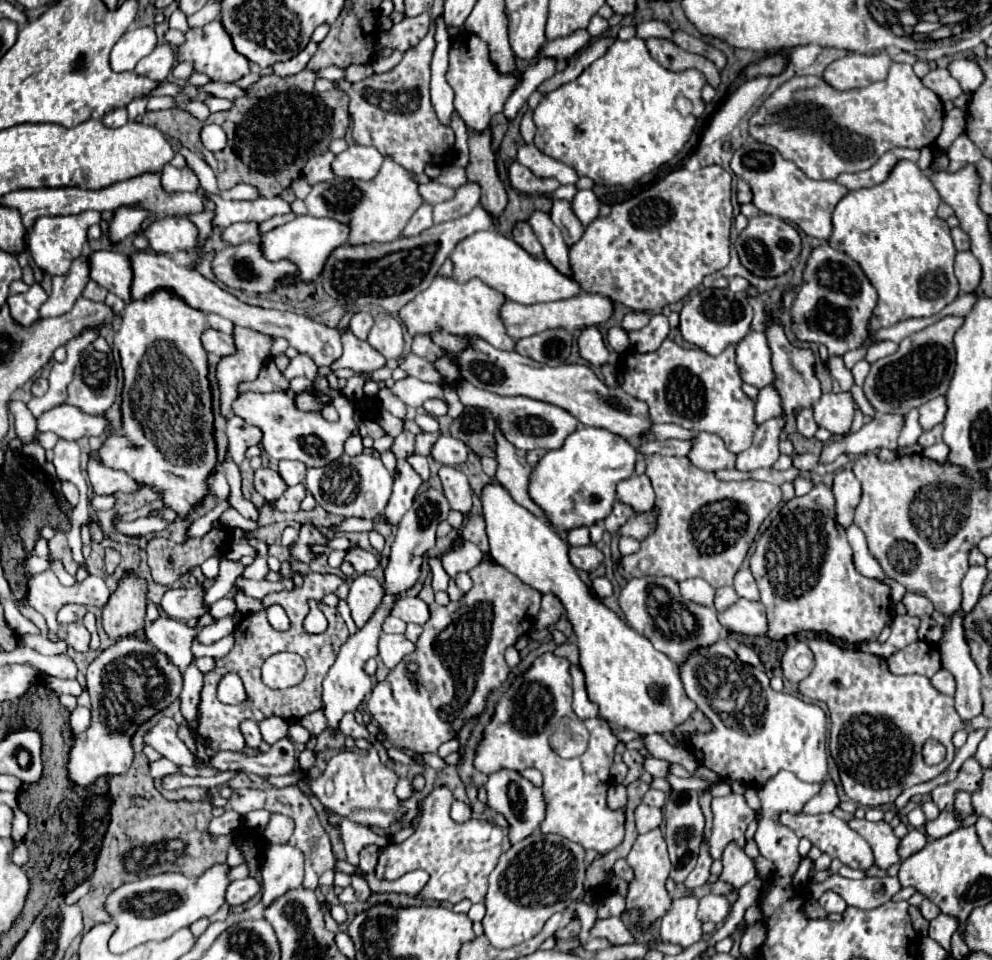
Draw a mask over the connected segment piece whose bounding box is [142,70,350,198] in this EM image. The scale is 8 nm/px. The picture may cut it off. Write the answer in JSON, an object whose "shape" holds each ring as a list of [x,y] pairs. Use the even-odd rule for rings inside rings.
{"shape":[[[302,70],[294,76],[264,76],[260,82],[248,88],[248,94],[234,100],[234,108],[228,112],[210,114],[206,122],[196,120],[188,112],[178,108],[146,112],[142,122],[156,126],[172,138],[188,138],[188,150],[198,154],[216,174],[218,188],[232,188],[232,162],[234,162],[234,186],[244,182],[254,186],[260,196],[274,198],[280,196],[284,188],[292,184],[302,174],[306,160],[314,154],[328,150],[334,138],[344,138],[350,118],[348,118],[348,94],[338,90],[316,92],[314,90],[316,72]],[[334,110],[334,126],[332,126]],[[204,124],[220,124],[228,136],[228,146],[222,152],[210,152],[202,148],[200,130]]]}

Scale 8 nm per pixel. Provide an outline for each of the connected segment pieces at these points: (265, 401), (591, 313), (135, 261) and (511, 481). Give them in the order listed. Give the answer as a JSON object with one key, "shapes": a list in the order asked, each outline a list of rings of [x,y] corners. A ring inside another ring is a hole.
{"shapes":[[[[244,392],[232,404],[232,412],[244,418],[246,422],[258,426],[264,432],[262,448],[276,460],[300,460],[306,466],[326,466],[338,460],[344,452],[344,442],[356,430],[354,420],[354,404],[344,395],[339,396],[342,401],[342,412],[338,422],[328,422],[320,414],[300,412],[294,404],[290,392],[270,392],[270,394],[256,394]]],[[[582,292],[570,300],[556,300],[556,302],[548,302],[548,304],[532,304],[532,306],[524,306],[524,304],[514,304],[512,300],[506,300],[506,304],[502,306],[502,322],[506,328],[506,334],[512,340],[522,340],[526,336],[534,336],[538,332],[544,332],[546,328],[566,328],[566,330],[576,330],[576,328],[586,328],[586,326],[596,326],[606,322],[612,316],[612,300],[600,294],[588,294]]],[[[136,252],[130,262],[132,262],[132,270],[134,270],[134,282],[132,282],[132,298],[134,300],[146,300],[146,296],[152,296],[154,292],[158,290],[166,290],[174,296],[178,296],[180,300],[184,300],[188,306],[196,308],[196,310],[202,310],[202,312],[214,312],[214,314],[220,314],[228,320],[232,320],[236,326],[244,326],[244,328],[250,328],[250,330],[256,330],[256,332],[262,332],[266,336],[272,336],[272,338],[286,338],[290,346],[294,346],[300,354],[308,354],[316,366],[330,366],[334,360],[338,360],[342,356],[342,344],[340,344],[340,332],[336,328],[328,328],[320,322],[316,322],[314,318],[308,318],[308,316],[300,316],[300,314],[294,314],[294,312],[280,312],[280,310],[266,310],[266,308],[258,308],[258,306],[248,306],[244,302],[240,302],[236,296],[232,296],[230,292],[222,290],[218,284],[214,284],[212,280],[204,278],[200,272],[192,270],[190,267],[191,255],[195,252],[190,252],[188,260],[184,258],[184,253],[176,254],[173,256],[166,256],[166,254],[154,254],[154,252]]],[[[496,428],[494,438],[496,438],[496,444],[498,444],[498,448],[496,448],[498,470],[496,470],[494,480],[500,482],[502,486],[506,486],[508,492],[510,492],[510,496],[518,504],[522,504],[524,508],[528,508],[536,516],[544,516],[542,510],[528,496],[528,476],[530,476],[532,468],[528,466],[528,462],[524,458],[520,458],[516,454],[516,448],[502,436],[500,428]]]]}

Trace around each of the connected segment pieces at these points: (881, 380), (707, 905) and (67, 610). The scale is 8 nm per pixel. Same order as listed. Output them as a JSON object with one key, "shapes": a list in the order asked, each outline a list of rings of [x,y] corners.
{"shapes":[[[[948,316],[940,322],[910,334],[900,342],[900,348],[878,362],[872,364],[870,374],[864,382],[864,394],[868,402],[880,414],[906,414],[924,402],[942,396],[948,390],[954,370],[954,332],[962,326],[962,318]]],[[[704,896],[700,898],[700,906],[698,906],[698,918],[702,922],[712,920],[714,924],[720,924],[726,920],[730,912],[730,902],[724,896]]],[[[68,604],[64,606],[60,612],[58,612],[58,622],[60,624],[70,624],[74,620],[82,620],[86,608],[84,606],[74,606],[74,604]]]]}

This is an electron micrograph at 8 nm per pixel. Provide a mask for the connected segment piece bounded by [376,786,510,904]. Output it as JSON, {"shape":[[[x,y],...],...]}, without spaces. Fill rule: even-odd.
{"shape":[[[446,786],[434,788],[424,798],[424,814],[416,832],[408,840],[400,844],[386,844],[380,850],[376,876],[396,880],[406,872],[422,868],[430,874],[430,880],[416,894],[416,898],[448,904],[456,904],[464,898],[468,898],[470,902],[482,902],[488,888],[488,874],[494,870],[498,856],[510,848],[508,832],[494,826],[488,820],[472,818],[468,822],[458,824],[450,818],[450,806],[452,806],[452,792]],[[428,820],[434,822],[428,826]]]}

